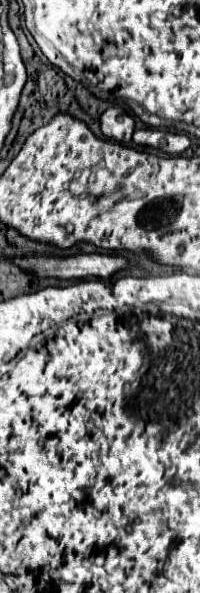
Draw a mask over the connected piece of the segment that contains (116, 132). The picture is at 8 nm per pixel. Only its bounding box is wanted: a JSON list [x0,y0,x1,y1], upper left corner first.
[100,107,134,143]

